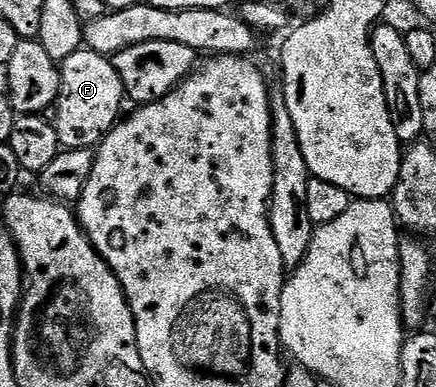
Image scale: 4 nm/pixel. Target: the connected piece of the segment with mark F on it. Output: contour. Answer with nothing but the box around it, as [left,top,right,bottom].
[54,49,126,151]

